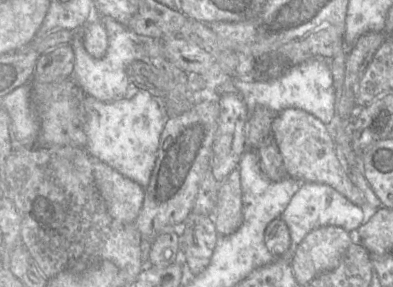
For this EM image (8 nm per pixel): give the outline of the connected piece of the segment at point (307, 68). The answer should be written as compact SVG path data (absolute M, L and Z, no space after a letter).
M309 59L269 82L245 82L231 79L216 88L217 99L226 93L238 94L245 102L249 113L260 106L269 109L274 114L286 108L298 108L312 114L325 125L329 125L335 115L335 89L330 59Z

